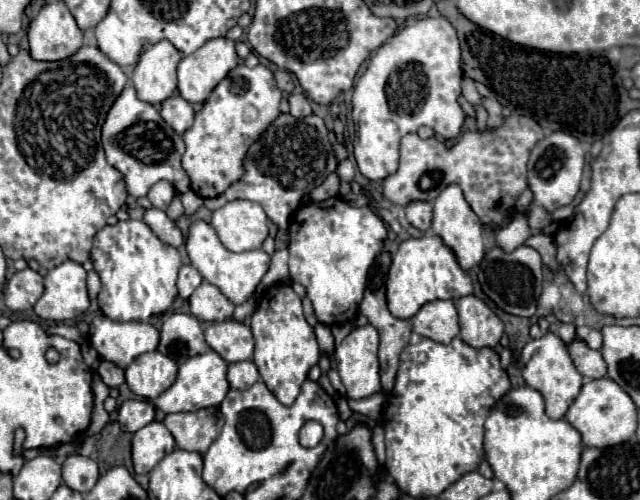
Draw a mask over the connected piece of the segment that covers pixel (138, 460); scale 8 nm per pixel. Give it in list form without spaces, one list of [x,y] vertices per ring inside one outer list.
[[[152,421],[150,425],[142,427],[132,437],[132,461],[134,471],[140,475],[150,473],[164,455],[174,451],[174,437],[164,427],[162,421]]]

